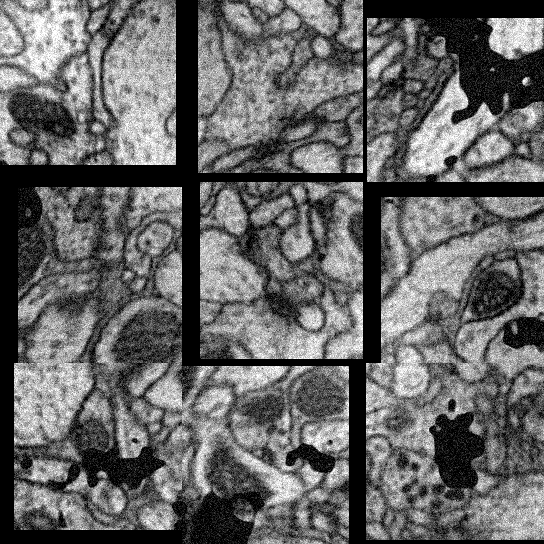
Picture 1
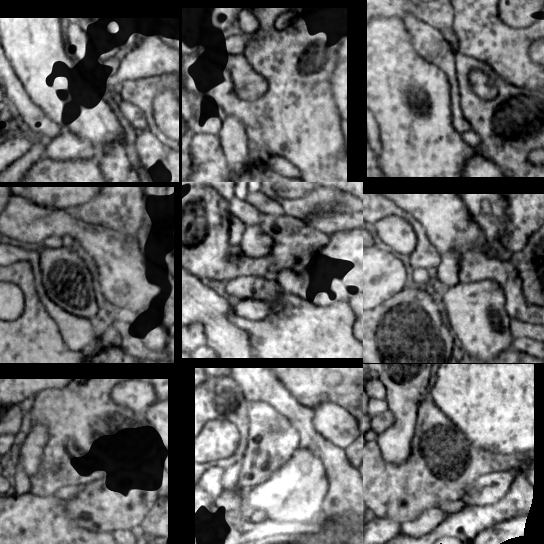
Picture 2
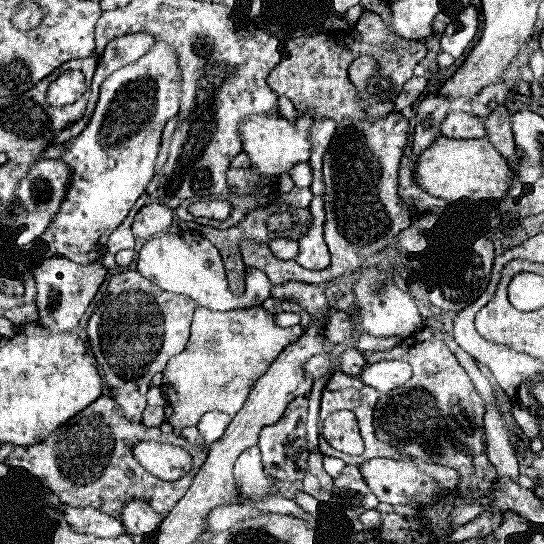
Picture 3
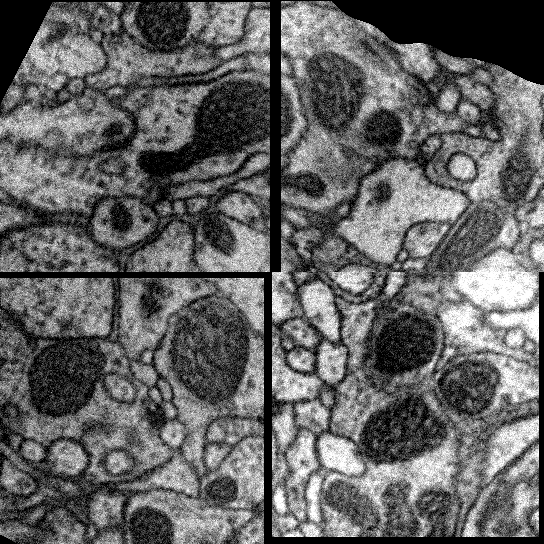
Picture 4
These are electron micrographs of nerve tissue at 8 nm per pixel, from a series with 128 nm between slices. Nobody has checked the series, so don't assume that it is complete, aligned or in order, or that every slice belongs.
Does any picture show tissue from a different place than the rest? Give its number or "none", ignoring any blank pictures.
none

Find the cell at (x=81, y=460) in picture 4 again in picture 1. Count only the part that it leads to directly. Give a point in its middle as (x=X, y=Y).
(x=157, y=517)

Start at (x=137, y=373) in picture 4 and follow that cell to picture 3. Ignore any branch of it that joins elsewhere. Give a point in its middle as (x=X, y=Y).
(x=153, y=416)

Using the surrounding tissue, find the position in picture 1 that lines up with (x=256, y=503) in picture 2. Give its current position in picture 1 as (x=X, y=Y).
(x=272, y=492)

